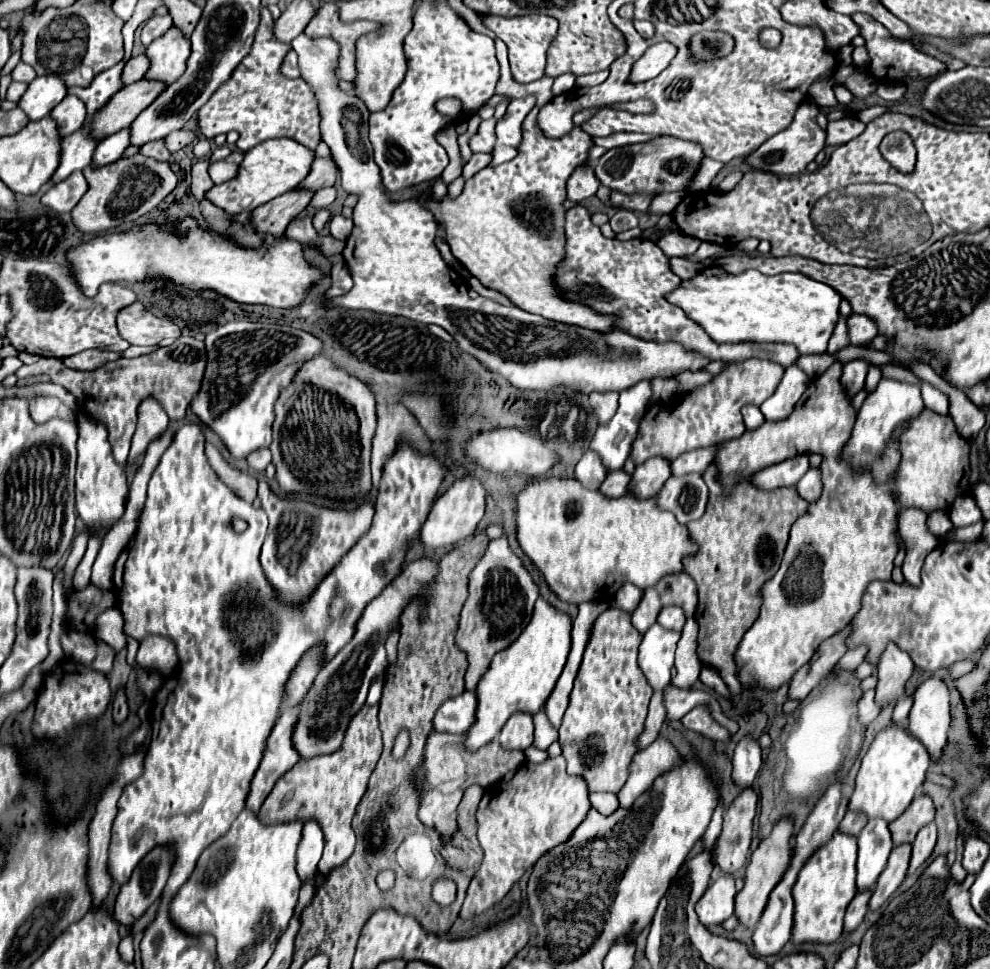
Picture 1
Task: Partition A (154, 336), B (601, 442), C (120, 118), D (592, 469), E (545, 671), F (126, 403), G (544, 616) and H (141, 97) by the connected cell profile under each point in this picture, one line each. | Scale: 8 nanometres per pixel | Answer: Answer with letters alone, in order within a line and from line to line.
A
B
C H
D
E G
F

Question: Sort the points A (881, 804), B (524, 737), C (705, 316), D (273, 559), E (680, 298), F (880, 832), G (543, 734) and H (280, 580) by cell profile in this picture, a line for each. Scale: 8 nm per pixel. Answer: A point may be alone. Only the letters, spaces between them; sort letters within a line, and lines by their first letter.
A
B
C E
D H
F
G

